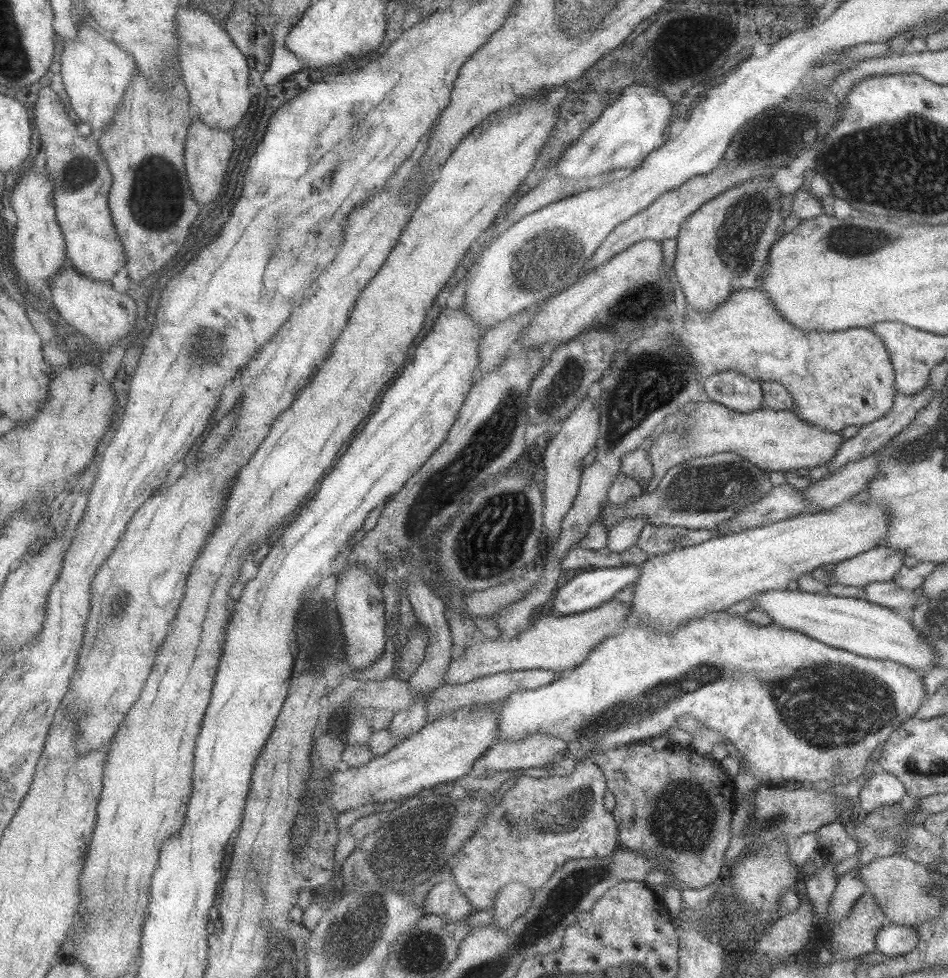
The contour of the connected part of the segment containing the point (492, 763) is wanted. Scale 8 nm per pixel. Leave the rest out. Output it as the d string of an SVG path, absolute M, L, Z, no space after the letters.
M534 732L523 740L501 740L474 764L471 775L484 778L503 770L547 768L555 764L555 756L567 752L567 748L566 740L544 732Z

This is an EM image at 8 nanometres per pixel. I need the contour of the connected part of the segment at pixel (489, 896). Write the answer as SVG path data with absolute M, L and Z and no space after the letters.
M585 753L586 757L583 761L579 761L575 766L574 771L566 776L551 776L548 778L531 778L531 776L522 776L514 779L513 785L503 795L502 800L494 807L490 814L486 817L484 822L478 828L476 835L466 842L466 845L458 852L457 858L454 859L451 873L454 875L454 882L459 885L459 888L467 895L469 902L472 902L477 910L490 910L493 908L496 899L500 896L500 892L504 887L513 882L520 882L525 884L528 888L532 888L535 892L545 888L550 878L557 872L564 864L570 860L583 858L603 858L609 856L613 851L617 850L619 845L617 823L613 813L607 812L603 808L603 794L605 794L606 783L603 777L602 770L591 762L588 757L590 753Z

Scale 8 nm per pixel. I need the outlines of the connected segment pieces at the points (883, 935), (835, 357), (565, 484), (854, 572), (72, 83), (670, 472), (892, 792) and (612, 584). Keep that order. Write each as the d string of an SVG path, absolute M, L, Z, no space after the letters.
M889 924L877 931L874 938L876 952L886 958L896 957L909 952L917 942L917 935L913 927Z
M756 288L737 289L730 295L715 312L699 314L688 309L682 318L683 324L677 329L671 329L671 318L667 318L666 332L672 334L680 348L690 356L697 378L704 380L717 371L733 370L751 380L775 381L789 393L791 411L799 420L829 432L838 432L845 426L869 424L891 410L896 393L894 370L889 353L870 327L848 328L845 332L803 332L781 317Z
M591 398L581 400L579 406L571 416L563 420L562 429L551 440L545 442L543 462L546 470L544 495L546 508L544 510L544 524L549 534L546 541L553 545L562 531L564 516L573 508L579 494L580 464L582 458L594 448L598 437L598 409L591 405Z
M875 546L855 556L835 563L831 572L814 568L811 576L819 581L835 582L859 588L869 583L887 582L902 567L904 554L900 550Z
M83 23L77 30L77 36L69 40L63 52L63 80L80 122L89 124L94 133L99 133L108 129L117 116L118 106L124 101L123 95L129 91L138 64L135 57L127 54L128 50L99 34L98 28Z
M731 452L697 456L668 468L652 492L643 490L625 504L613 504L607 500L596 520L601 522L606 531L624 518L636 516L646 516L646 523L655 526L663 524L691 530L711 529L749 503L759 500L772 486L767 470Z
M887 772L875 774L863 784L859 794L859 802L862 812L871 812L884 805L894 805L903 798L905 788L897 780L897 777Z
M635 564L581 572L571 582L567 581L559 587L552 612L557 615L570 615L599 607L622 588L637 582L639 574L641 565Z

